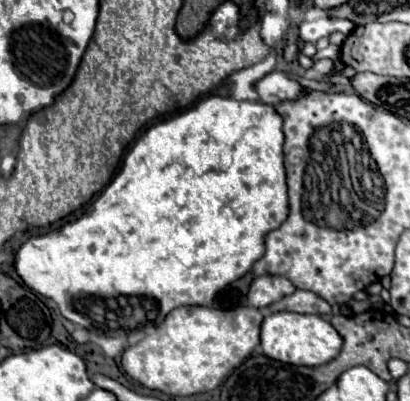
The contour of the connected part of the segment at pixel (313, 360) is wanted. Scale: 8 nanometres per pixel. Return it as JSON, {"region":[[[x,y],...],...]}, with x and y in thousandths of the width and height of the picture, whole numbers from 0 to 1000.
{"region":[[[671,778],[646,788],[637,808],[637,868],[646,888],[700,903],[715,913],[783,913],[827,888],[837,843],[827,828],[783,788],[724,783],[724,778]]]}

